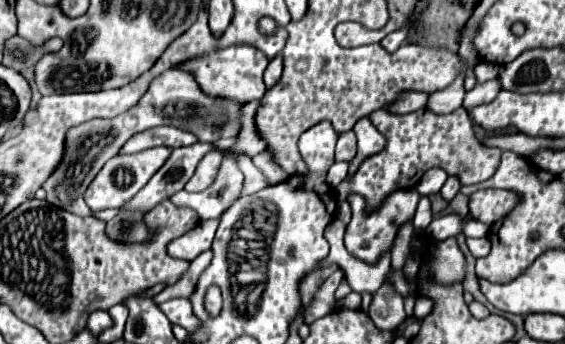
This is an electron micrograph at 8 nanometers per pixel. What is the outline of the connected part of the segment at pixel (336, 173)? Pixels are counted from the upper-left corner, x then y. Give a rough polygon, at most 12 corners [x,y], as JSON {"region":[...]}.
{"region":[[346,162],[328,170],[328,186],[336,188],[348,174]]}

